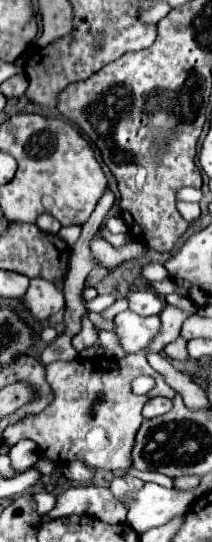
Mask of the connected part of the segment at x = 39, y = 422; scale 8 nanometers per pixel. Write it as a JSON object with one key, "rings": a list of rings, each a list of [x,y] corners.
{"rings":[[[140,350],[136,354],[128,354],[122,360],[112,360],[112,358],[78,358],[72,362],[52,362],[46,368],[46,382],[52,388],[54,400],[44,408],[40,414],[28,414],[24,416],[24,424],[20,424],[20,440],[30,438],[38,444],[42,456],[56,464],[66,462],[84,462],[92,468],[102,468],[102,470],[126,470],[130,468],[130,452],[136,436],[136,428],[142,424],[142,406],[150,396],[136,396],[130,388],[130,380],[142,374],[148,374],[156,380],[152,396],[166,396],[172,398],[178,392],[172,390],[166,382],[164,376],[152,370],[152,366],[146,360],[146,352]]]}

